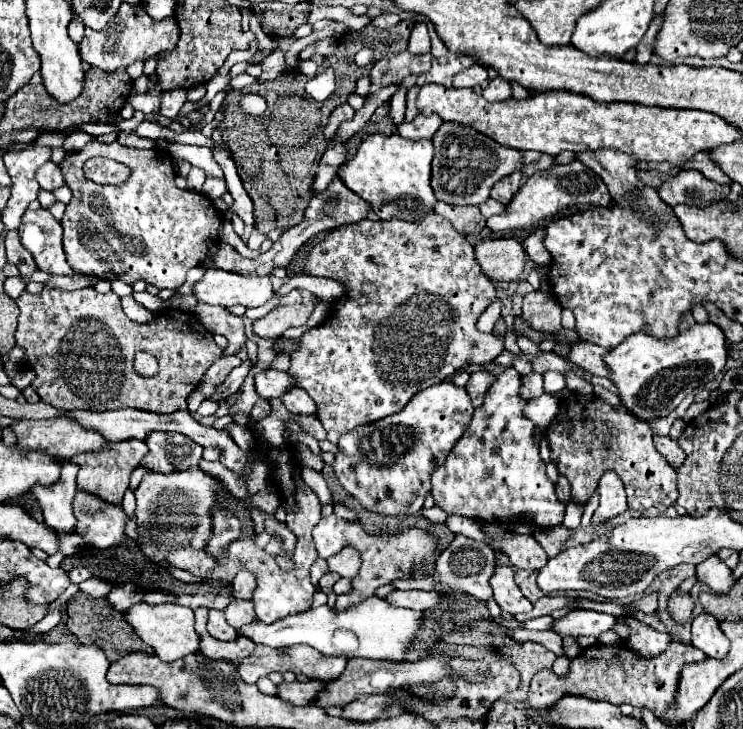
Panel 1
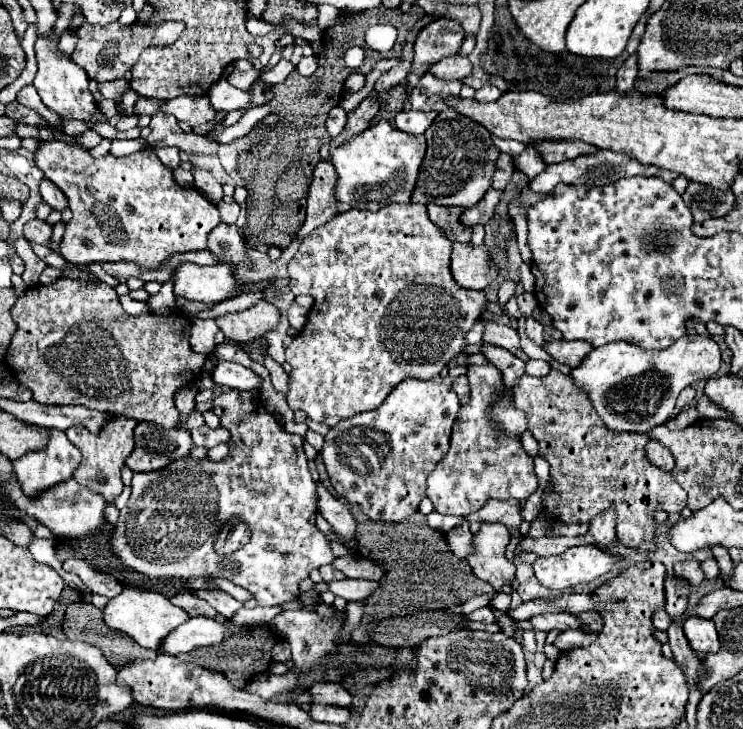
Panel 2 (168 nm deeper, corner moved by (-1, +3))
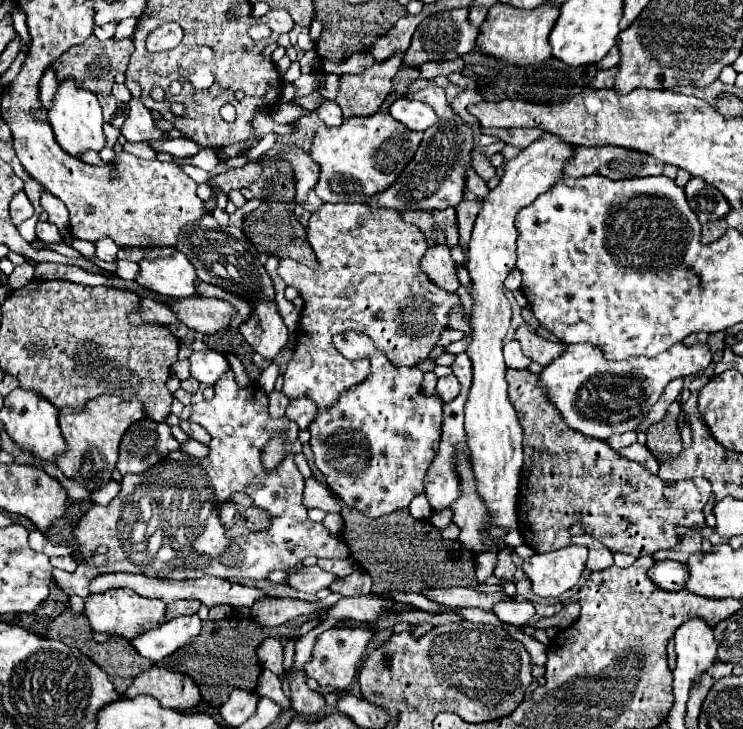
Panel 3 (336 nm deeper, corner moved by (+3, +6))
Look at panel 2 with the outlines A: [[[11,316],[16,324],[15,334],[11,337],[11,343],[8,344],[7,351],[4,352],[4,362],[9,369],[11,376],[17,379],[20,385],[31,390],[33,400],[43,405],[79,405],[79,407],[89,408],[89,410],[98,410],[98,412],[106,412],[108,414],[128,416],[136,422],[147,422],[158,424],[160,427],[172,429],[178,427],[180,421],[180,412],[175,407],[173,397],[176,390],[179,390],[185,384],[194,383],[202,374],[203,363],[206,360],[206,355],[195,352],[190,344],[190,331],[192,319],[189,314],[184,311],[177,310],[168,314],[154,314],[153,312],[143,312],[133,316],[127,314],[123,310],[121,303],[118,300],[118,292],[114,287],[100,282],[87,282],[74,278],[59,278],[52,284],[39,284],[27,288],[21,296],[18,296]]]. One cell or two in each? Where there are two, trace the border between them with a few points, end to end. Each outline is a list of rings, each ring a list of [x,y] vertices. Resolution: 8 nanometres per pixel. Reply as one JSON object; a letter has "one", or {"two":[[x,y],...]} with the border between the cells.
{"A":"one"}

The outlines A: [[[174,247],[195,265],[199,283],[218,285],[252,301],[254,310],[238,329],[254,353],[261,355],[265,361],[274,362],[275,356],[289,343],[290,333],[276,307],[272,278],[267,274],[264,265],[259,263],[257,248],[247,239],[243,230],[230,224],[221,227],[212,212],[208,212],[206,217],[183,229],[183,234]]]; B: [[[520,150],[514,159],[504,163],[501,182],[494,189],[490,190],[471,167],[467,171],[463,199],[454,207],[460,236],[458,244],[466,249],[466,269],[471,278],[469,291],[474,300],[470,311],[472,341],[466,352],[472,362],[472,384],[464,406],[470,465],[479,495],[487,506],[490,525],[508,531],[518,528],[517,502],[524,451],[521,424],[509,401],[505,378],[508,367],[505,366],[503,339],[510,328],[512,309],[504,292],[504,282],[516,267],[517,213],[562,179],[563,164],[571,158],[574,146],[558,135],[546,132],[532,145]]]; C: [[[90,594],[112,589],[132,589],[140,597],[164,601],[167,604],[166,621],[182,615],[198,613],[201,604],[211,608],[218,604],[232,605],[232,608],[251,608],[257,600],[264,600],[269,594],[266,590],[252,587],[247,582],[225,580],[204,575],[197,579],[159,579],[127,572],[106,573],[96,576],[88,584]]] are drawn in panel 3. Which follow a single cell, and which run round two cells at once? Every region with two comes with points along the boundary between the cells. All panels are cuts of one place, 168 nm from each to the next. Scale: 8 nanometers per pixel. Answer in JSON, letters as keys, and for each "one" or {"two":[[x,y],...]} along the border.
{"A":"one","B":{"two":[[490,190],[482,200],[466,249]]},"C":{"two":[[201,603],[197,599],[177,599],[167,604]]}}

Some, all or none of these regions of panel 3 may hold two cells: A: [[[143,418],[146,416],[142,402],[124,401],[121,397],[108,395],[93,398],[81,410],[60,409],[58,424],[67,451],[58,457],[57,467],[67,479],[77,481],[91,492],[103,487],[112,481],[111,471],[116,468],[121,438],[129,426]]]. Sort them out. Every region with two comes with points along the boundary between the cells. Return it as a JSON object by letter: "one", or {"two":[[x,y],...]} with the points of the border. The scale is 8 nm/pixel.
{"A":"one"}

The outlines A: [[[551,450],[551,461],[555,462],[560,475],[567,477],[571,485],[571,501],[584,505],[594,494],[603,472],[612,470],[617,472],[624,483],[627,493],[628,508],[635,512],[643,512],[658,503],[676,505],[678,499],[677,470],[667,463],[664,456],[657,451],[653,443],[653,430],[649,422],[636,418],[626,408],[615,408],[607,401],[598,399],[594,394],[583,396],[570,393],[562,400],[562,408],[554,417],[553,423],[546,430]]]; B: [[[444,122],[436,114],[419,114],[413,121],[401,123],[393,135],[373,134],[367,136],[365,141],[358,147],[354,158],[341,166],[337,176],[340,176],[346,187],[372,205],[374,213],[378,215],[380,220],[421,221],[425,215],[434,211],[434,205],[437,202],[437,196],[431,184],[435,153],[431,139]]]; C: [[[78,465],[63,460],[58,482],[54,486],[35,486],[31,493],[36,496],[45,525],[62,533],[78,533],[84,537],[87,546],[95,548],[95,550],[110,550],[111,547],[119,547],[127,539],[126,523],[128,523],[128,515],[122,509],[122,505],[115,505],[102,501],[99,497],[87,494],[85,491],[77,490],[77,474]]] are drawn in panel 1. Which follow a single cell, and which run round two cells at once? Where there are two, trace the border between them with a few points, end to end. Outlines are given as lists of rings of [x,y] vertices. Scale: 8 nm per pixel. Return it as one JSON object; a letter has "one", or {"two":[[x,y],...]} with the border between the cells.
{"A":"one","B":{"two":[[396,130],[405,138],[414,140],[428,138],[430,140]]},"C":{"two":[[77,490],[72,501],[73,515],[77,521],[75,531]]}}

